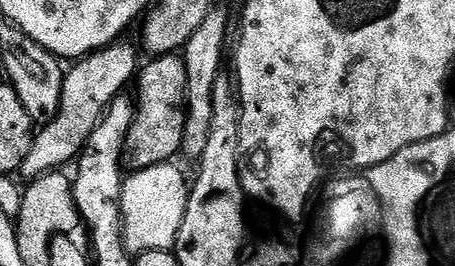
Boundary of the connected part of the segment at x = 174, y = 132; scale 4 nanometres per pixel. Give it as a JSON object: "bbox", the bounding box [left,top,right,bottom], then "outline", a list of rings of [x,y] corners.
{"bbox":[127,54,187,170],"outline":[[[172,54],[170,56],[156,56],[148,59],[142,65],[137,76],[139,84],[139,100],[137,96],[137,111],[131,129],[127,135],[129,145],[129,160],[131,156],[131,168],[138,170],[157,166],[174,161],[180,155],[183,146],[183,135],[185,134],[185,122],[187,121],[187,95],[185,94],[185,62],[182,55]]]}

